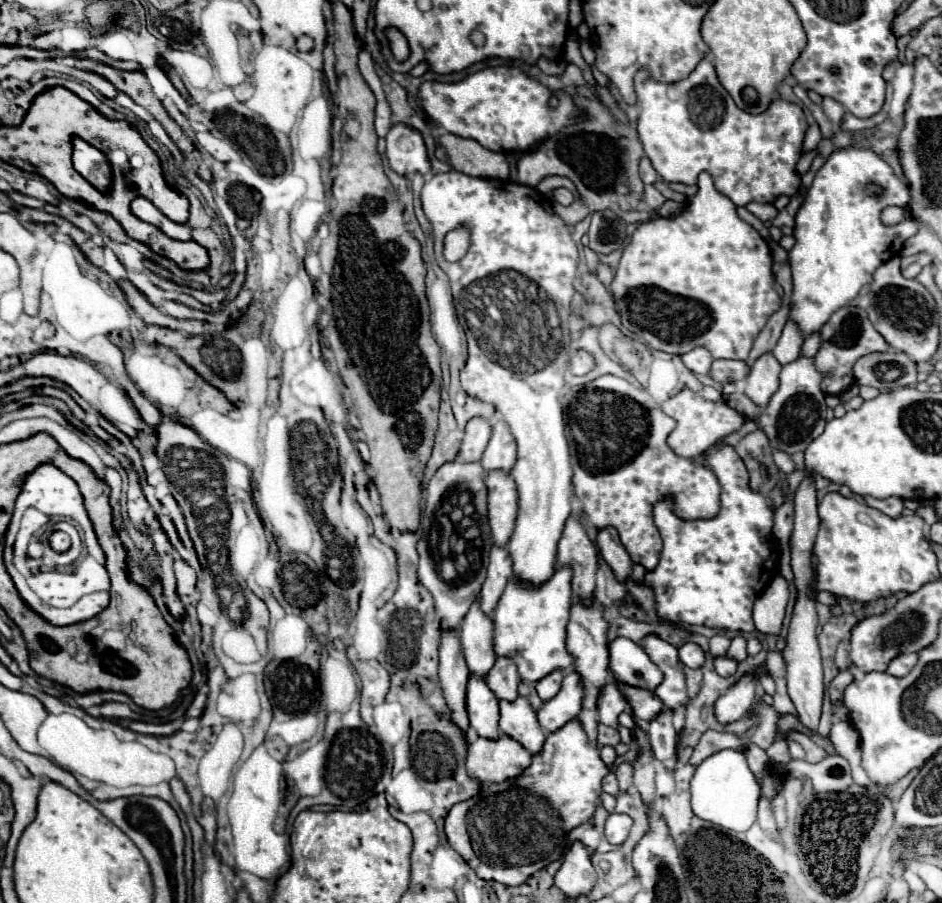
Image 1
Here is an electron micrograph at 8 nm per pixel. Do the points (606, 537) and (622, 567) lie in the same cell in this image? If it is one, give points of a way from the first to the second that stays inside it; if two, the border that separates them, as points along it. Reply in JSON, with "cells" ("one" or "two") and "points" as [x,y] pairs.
{"cells":"one","points":[[610,554]]}

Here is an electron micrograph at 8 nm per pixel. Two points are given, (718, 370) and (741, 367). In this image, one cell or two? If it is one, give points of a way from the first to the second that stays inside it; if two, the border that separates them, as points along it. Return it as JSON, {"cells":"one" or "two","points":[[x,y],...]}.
{"cells":"one","points":[[728,365]]}

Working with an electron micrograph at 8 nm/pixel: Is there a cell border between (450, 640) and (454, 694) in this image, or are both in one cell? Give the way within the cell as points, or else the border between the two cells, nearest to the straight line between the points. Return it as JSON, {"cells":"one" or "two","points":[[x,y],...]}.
{"cells":"one","points":[[447,667]]}

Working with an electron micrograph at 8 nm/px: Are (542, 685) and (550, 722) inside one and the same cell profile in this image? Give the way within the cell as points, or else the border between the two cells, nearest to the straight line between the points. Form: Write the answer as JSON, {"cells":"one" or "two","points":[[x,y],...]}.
{"cells":"two","points":[[544,703],[559,693],[567,671]]}

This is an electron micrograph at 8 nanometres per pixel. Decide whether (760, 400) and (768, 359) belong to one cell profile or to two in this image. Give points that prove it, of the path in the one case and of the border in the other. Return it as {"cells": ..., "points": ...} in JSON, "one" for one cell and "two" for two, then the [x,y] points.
{"cells":"one","points":[[755,392]]}

